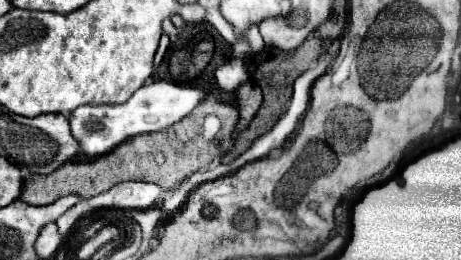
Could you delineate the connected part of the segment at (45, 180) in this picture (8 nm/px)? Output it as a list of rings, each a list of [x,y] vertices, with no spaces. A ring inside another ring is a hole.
[[[207,93],[207,97],[195,107],[191,115],[183,117],[181,121],[173,123],[167,129],[137,135],[127,143],[121,143],[119,147],[115,147],[111,153],[101,155],[97,159],[69,161],[65,165],[59,165],[53,173],[25,177],[19,199],[29,205],[49,205],[67,193],[79,193],[81,197],[89,199],[123,181],[149,181],[149,183],[157,183],[163,189],[171,189],[179,181],[189,177],[193,171],[207,167],[219,155],[219,145],[223,141],[227,143],[231,141],[231,131],[237,119],[239,119],[239,111],[233,105],[221,103],[215,99],[213,93]],[[211,117],[215,121],[213,127],[209,127]],[[207,131],[215,131],[215,135],[213,133],[209,135]]]

